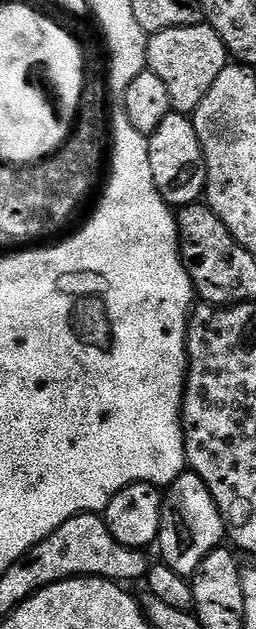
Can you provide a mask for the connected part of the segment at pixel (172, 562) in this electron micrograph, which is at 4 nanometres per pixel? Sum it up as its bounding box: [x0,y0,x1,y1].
[157,470,224,578]

